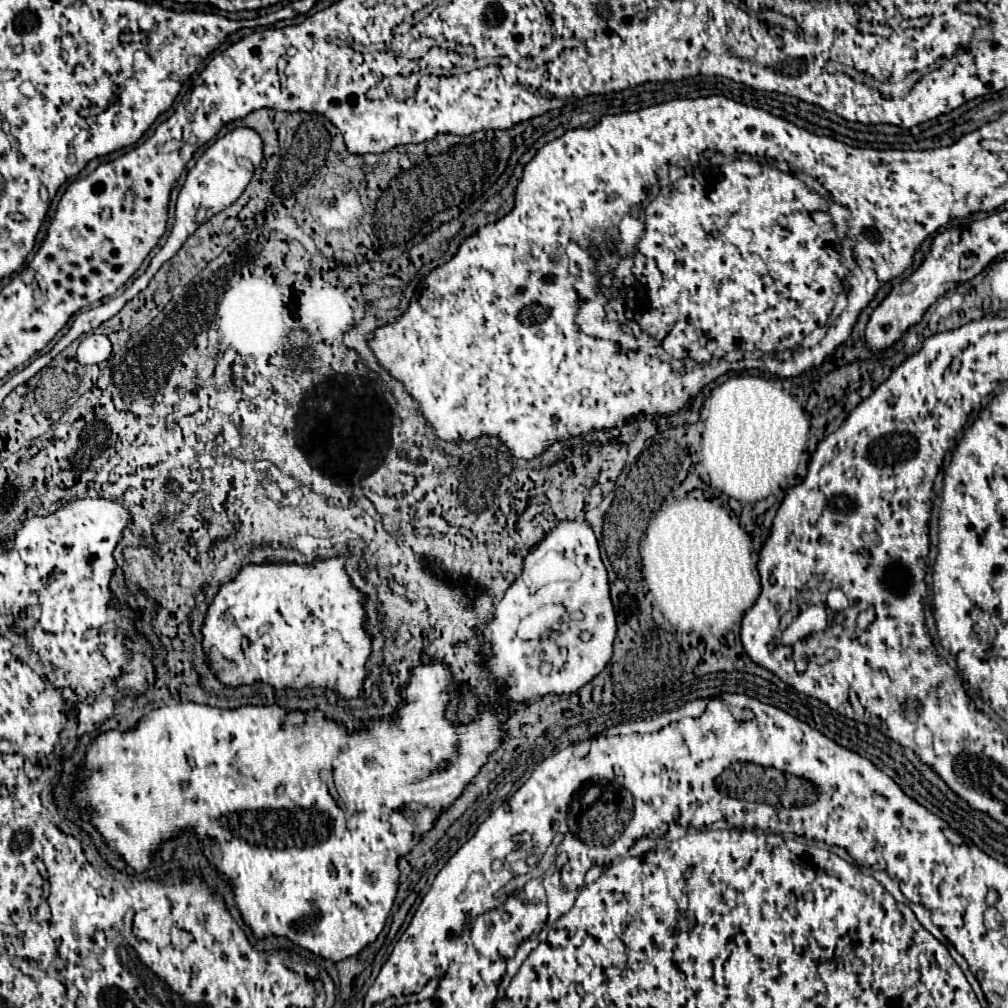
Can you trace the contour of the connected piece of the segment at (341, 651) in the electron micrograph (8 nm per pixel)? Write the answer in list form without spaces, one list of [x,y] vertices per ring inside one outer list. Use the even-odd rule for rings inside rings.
[[[347,547],[343,555],[315,559],[313,563],[299,565],[267,561],[243,567],[231,583],[217,591],[201,625],[201,645],[209,657],[213,675],[229,689],[261,681],[273,689],[321,687],[335,691],[341,699],[365,697],[367,693],[363,691],[363,683],[367,679],[367,661],[373,651],[373,637],[363,627],[367,621],[367,597],[353,585],[345,569],[347,557],[351,557],[351,547]]]

